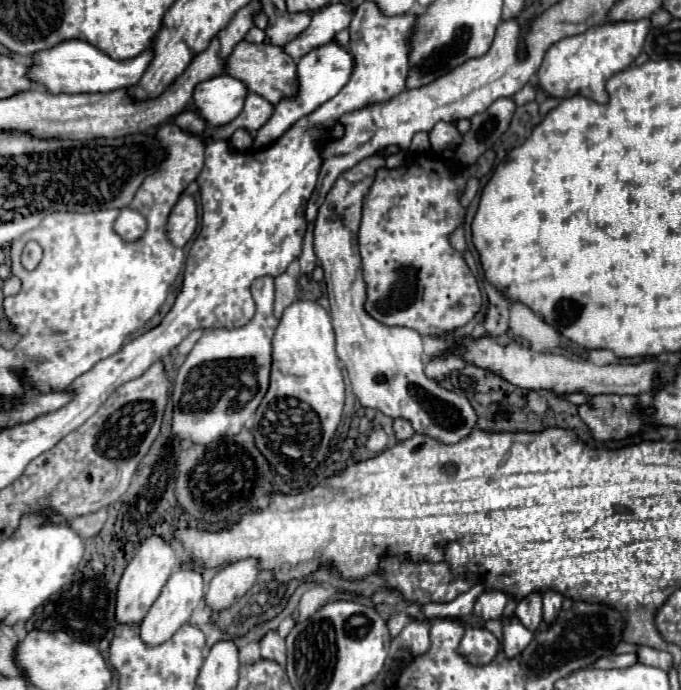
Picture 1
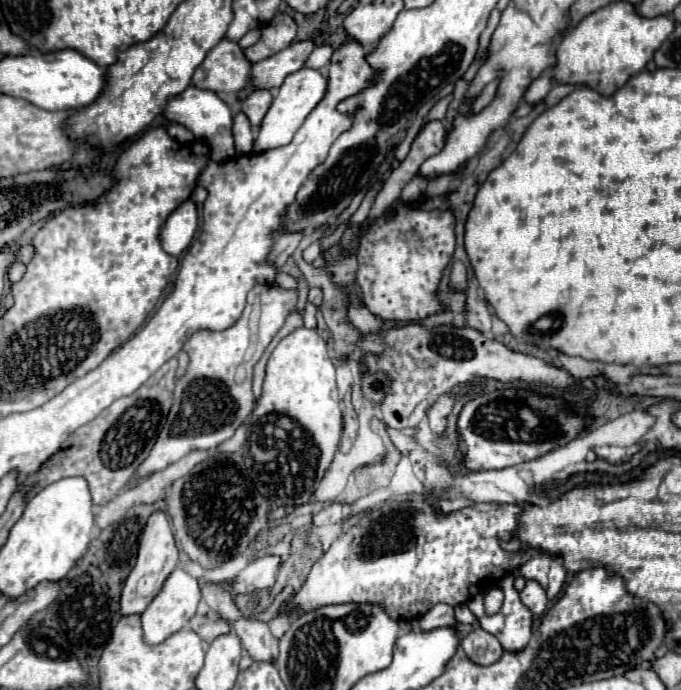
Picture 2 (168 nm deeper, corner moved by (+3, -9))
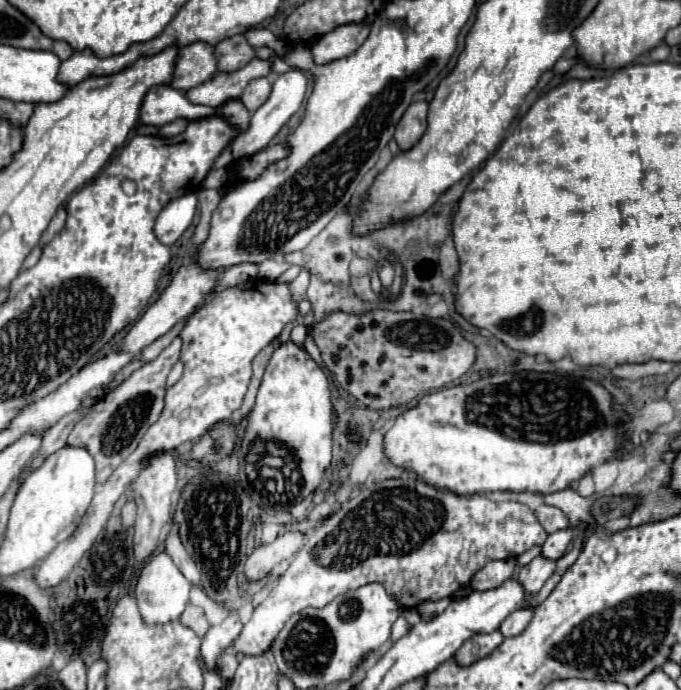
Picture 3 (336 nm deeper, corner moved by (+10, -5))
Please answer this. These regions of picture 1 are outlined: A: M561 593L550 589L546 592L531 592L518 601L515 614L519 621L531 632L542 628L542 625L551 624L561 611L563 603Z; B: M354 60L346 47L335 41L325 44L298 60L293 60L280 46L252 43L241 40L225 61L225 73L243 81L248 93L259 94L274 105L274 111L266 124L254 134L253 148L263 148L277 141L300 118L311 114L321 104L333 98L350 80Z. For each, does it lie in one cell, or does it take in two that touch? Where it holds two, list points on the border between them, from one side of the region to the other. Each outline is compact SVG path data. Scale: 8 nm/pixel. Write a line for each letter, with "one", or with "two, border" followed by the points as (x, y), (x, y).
A: two, border (542, 593), (542, 608), (543, 623)
B: two, border (298, 60), (296, 62), (297, 93), (282, 98), (274, 105)

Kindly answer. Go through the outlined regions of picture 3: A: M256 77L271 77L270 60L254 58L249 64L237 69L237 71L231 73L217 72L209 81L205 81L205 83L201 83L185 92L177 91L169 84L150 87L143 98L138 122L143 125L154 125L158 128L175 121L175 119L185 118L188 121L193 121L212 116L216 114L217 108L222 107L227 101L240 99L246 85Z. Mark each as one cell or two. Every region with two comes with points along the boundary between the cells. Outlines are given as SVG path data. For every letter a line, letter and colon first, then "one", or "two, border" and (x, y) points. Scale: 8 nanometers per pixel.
A: two, border (184, 92), (194, 104), (211, 106), (215, 110)

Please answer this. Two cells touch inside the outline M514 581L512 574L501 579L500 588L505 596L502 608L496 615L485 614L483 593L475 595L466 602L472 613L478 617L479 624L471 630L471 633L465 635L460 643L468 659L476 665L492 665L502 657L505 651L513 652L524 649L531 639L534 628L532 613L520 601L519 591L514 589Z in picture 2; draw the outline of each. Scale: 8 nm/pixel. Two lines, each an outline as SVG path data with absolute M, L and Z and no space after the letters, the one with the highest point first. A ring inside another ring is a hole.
M512 574L501 579L500 588L505 596L502 608L496 615L485 614L483 593L466 602L472 613L478 617L478 626L494 635L504 652L524 649L534 628L532 613L520 601L519 591L514 589L514 581Z
M478 625L471 630L471 633L465 635L460 643L468 659L472 663L476 663L476 665L492 665L504 654L504 649L498 639L494 635L491 635L491 633L481 629Z

